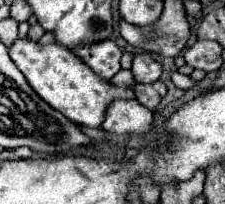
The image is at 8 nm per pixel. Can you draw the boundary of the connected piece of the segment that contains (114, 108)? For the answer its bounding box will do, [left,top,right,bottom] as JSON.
[102,100,152,134]

